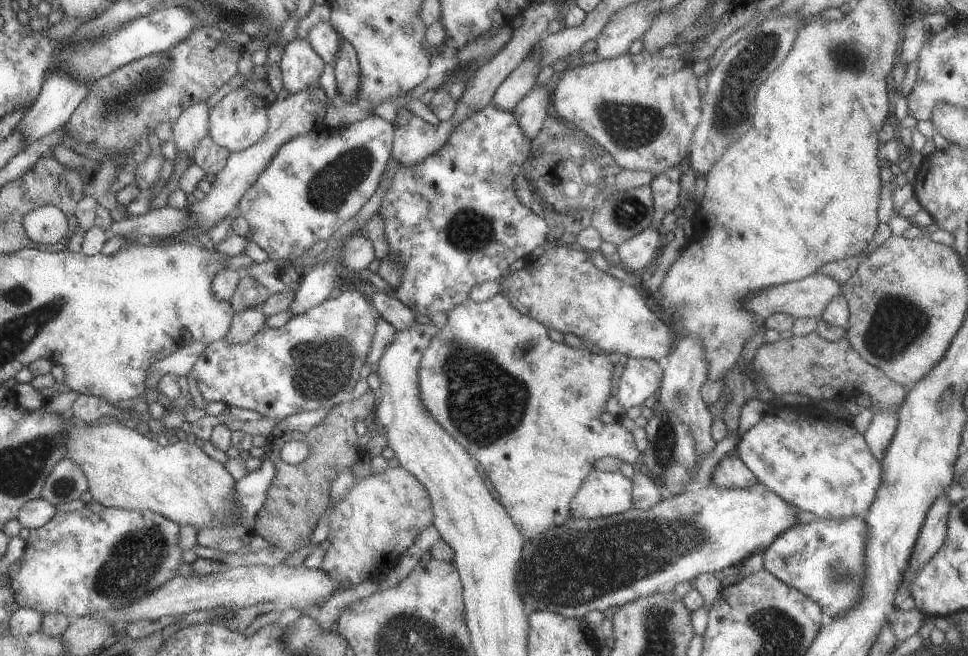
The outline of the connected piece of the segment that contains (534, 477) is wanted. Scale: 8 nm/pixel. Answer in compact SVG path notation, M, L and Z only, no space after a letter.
M497 294L485 302L473 302L473 300L463 300L461 304L453 306L447 314L445 314L445 324L439 328L439 332L431 338L431 342L427 344L421 360L419 360L419 392L421 392L421 402L423 406L429 410L429 414L435 418L437 424L443 426L443 430L447 430L447 434L457 440L463 450L471 456L471 460L483 470L485 478L491 482L493 490L499 494L499 502L501 506L507 510L509 518L513 520L513 524L517 526L517 530L523 534L525 540L531 540L539 534L543 534L547 528L555 528L561 526L569 516L571 516L571 498L575 498L575 492L579 490L579 486L583 484L583 480L587 478L587 474L593 470L593 462L597 458L609 456L615 458L619 462L629 462L631 466L639 466L639 450L633 444L633 434L627 432L619 422L615 424L603 424L599 420L599 416L605 412L605 400L609 398L609 378L613 374L613 364L609 364L609 360L605 356L597 356L597 354L589 354L585 350L575 350L569 348L565 344L557 344L551 342L547 338L547 328L541 326L539 322L519 314L509 300L503 294Z

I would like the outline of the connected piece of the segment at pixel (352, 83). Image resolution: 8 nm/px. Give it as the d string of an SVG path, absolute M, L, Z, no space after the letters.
M339 36L339 50L333 62L337 92L341 94L343 102L355 102L355 94L359 90L359 64L355 48Z

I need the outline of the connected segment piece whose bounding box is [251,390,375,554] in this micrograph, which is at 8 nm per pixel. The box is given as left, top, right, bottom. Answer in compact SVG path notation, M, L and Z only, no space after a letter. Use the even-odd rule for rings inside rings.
M375 390L363 392L359 398L349 398L347 402L341 402L329 410L329 414L319 420L307 434L299 432L285 432L279 438L271 438L271 460L275 464L275 476L269 484L267 498L251 526L251 536L267 540L273 548L283 550L285 554L303 548L309 540L309 534L313 532L315 524L323 516L323 512L329 508L329 482L335 478L335 474L343 468L351 468L355 462L359 462L359 448L355 436L355 422L365 420L367 414L371 414L375 408ZM293 440L305 440L309 444L309 456L289 466L281 462L279 452L285 442Z

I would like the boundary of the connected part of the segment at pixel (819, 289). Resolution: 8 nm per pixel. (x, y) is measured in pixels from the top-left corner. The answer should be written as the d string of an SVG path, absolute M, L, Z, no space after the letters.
M815 272L807 278L801 278L797 282L787 282L783 286L775 286L771 290L761 290L759 294L747 298L743 302L743 308L753 312L757 318L767 320L773 314L789 314L795 320L797 318L819 318L823 314L823 308L831 302L831 298L841 294L841 284L831 280L829 276L823 276L821 272Z

